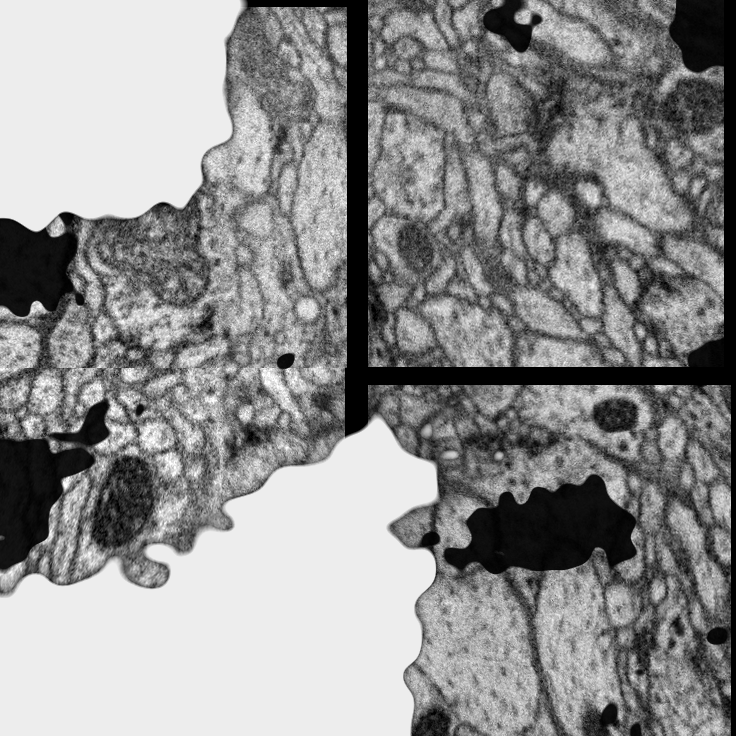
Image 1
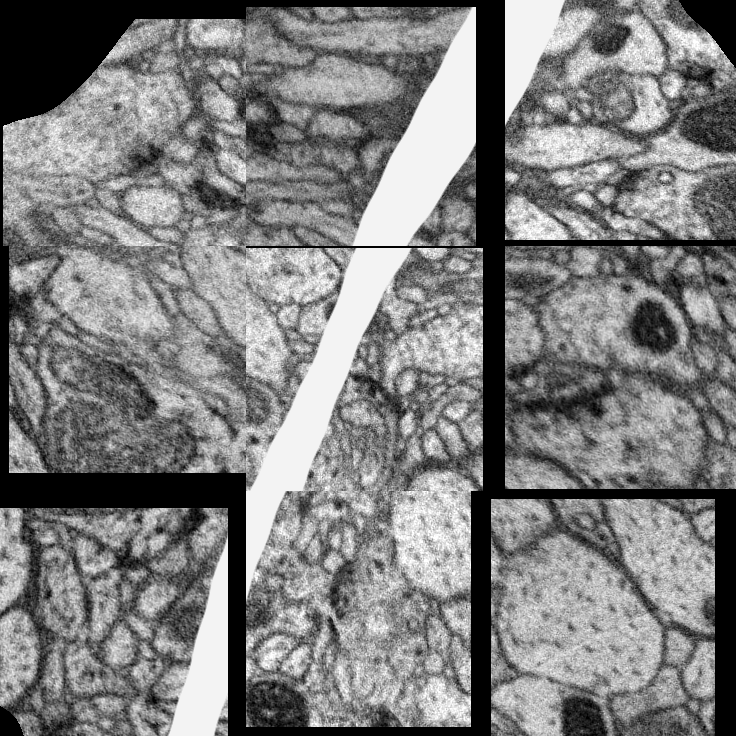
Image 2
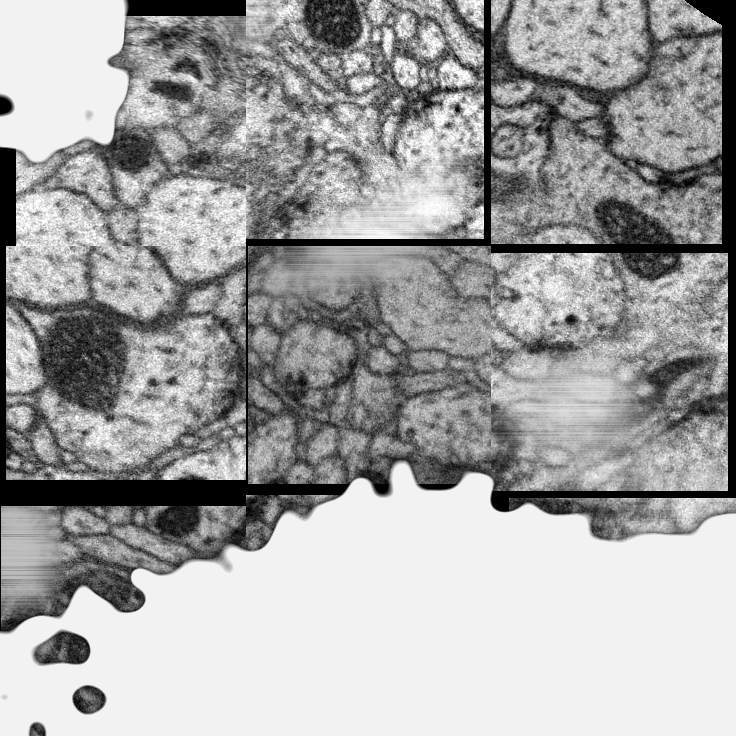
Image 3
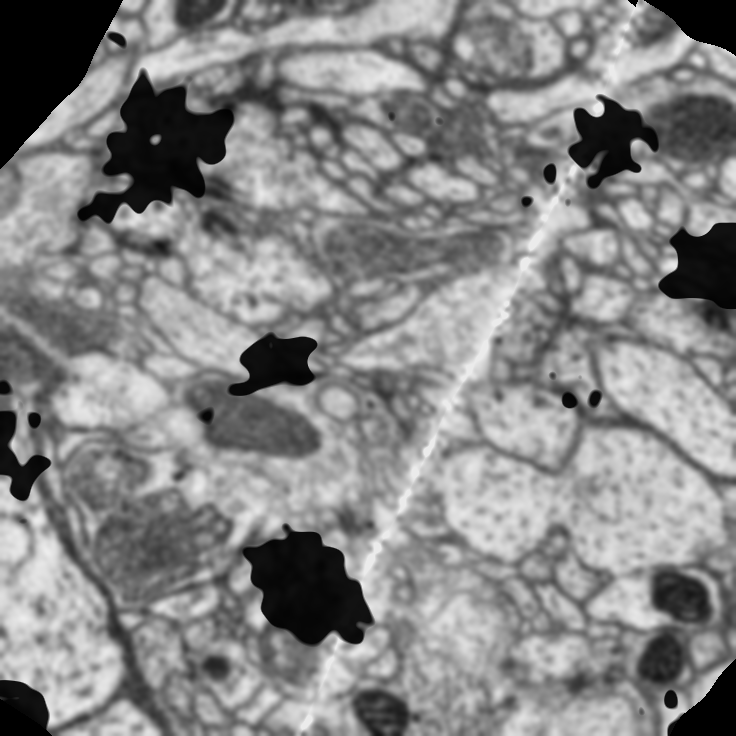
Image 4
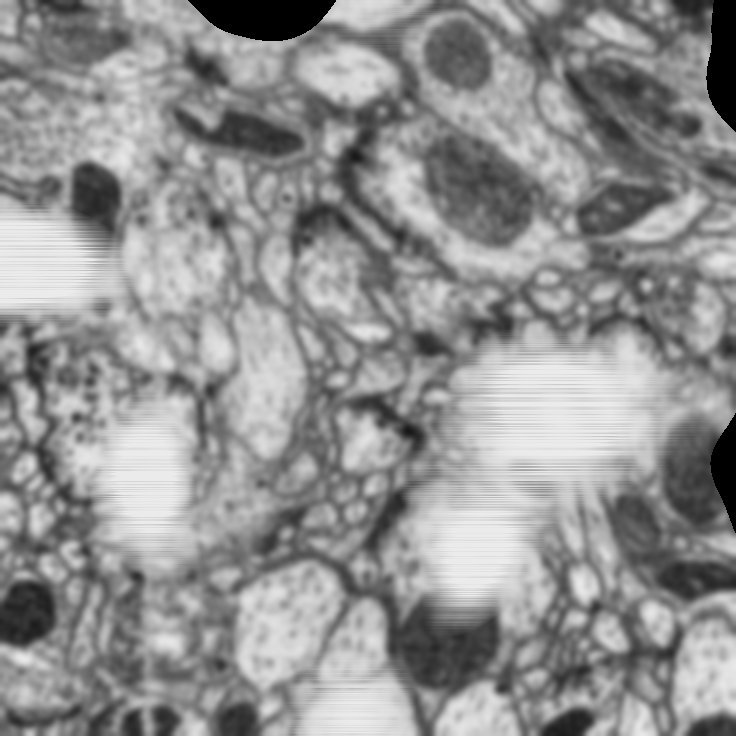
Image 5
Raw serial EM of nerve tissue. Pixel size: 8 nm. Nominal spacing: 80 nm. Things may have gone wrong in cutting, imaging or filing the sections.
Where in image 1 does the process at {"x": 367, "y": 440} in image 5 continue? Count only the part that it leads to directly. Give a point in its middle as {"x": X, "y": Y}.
{"x": 412, "y": 332}

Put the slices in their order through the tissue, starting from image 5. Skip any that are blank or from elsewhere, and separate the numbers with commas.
5, 3, 1, 2, 4

